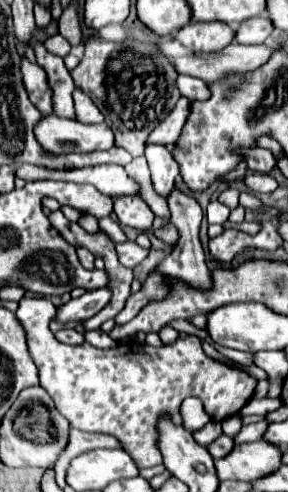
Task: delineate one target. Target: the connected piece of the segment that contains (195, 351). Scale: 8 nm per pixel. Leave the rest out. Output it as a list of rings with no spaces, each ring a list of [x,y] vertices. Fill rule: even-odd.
[[[21,298],[16,311],[27,330],[29,352],[39,368],[41,386],[73,428],[117,436],[139,468],[163,464],[155,446],[155,426],[161,416],[169,416],[173,424],[181,426],[179,406],[185,398],[201,398],[213,422],[223,422],[237,414],[253,398],[257,380],[209,358],[197,336],[181,336],[173,344],[159,348],[139,342],[125,342],[111,350],[95,348],[89,342],[69,346],[57,342],[47,326],[53,308],[49,298]]]

